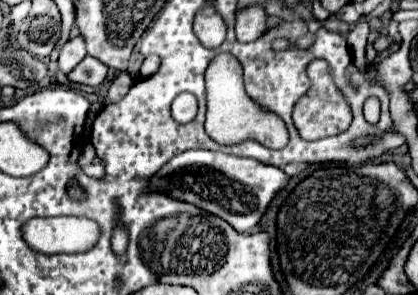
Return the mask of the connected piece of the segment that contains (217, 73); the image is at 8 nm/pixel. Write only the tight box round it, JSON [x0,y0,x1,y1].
[205,53,289,149]

